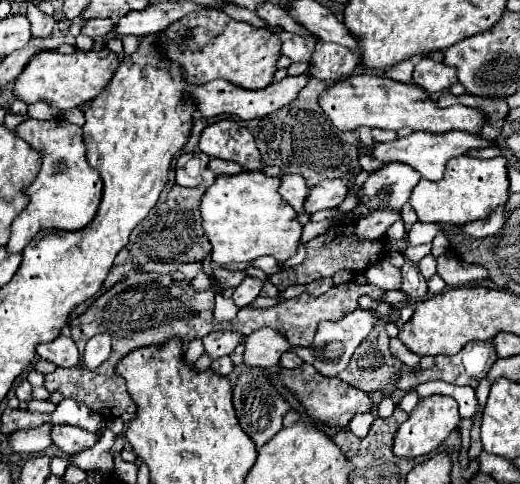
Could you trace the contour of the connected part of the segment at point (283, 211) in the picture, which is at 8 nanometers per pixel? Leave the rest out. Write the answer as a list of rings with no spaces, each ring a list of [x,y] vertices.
[[[260,170],[216,178],[200,204],[214,262],[250,262],[260,256],[274,256],[282,262],[296,254],[300,238],[294,236],[302,234],[302,224],[296,220],[294,208],[278,194],[278,186],[280,178],[270,178]]]

